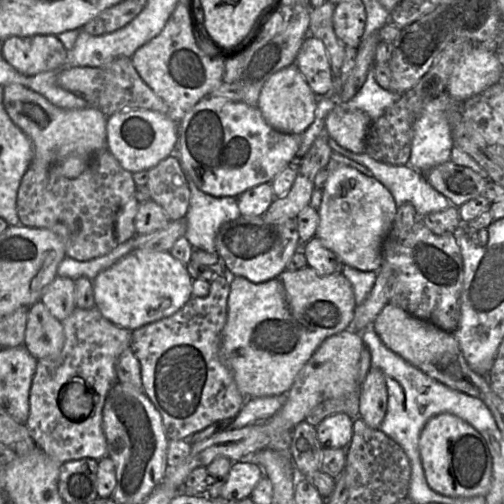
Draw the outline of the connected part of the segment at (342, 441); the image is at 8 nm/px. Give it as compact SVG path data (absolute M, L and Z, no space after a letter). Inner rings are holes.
M334 413L315 426L322 448L345 448L353 436L353 419L345 413Z

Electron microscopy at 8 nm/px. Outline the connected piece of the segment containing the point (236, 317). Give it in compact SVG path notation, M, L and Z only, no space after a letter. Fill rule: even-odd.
M309 266L295 271L285 269L276 277L262 283L253 283L242 276L230 276L221 354L240 393L246 399L286 394L299 371L320 344L326 338L348 329L355 307L351 283L342 272L320 275Z

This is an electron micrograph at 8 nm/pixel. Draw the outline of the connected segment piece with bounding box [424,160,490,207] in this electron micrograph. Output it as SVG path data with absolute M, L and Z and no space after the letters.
M450 160L432 168L424 176L455 207L471 199L483 197L486 184L490 181L472 169L456 165Z

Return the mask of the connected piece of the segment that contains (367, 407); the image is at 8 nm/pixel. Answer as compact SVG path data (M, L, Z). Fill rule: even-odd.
M370 367L360 386L359 417L373 429L379 429L387 411L387 386L384 373Z

